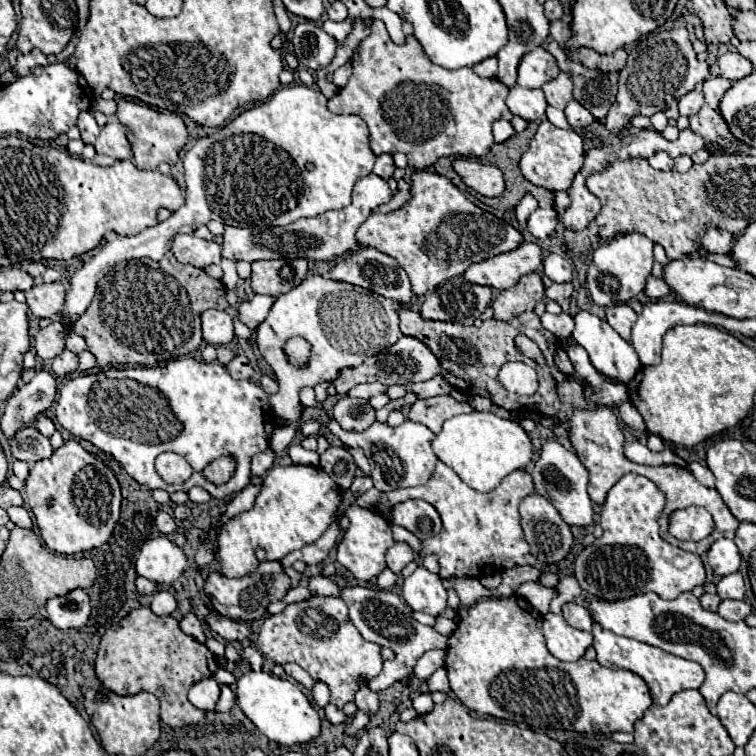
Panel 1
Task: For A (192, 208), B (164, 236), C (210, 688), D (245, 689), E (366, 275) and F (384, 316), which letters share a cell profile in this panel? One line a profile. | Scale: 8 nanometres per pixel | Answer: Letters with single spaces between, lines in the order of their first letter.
A B
C
D
E
F

